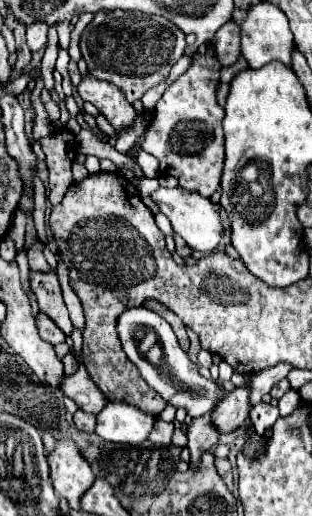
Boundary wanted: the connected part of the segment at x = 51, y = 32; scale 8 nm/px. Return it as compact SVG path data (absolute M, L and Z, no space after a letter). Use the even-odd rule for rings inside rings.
M53 26L48 27L47 47L41 60L41 73L45 88L51 91L54 89L53 69L58 56L58 34Z

